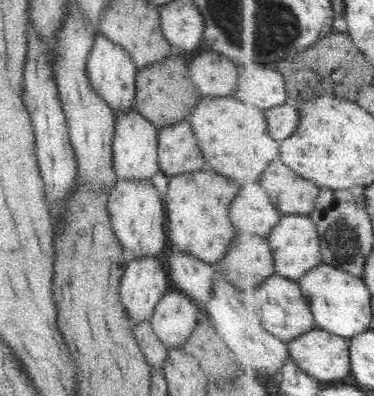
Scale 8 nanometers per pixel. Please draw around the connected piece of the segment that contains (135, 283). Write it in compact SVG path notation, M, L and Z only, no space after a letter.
M155 257L127 260L119 282L119 301L132 325L150 319L155 304L167 289L167 277Z

